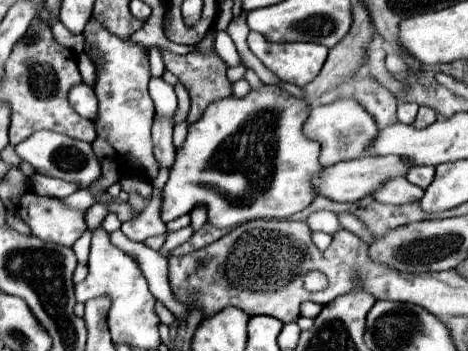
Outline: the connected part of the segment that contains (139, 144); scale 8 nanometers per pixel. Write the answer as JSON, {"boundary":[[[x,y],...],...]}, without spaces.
{"boundary":[[[91,17],[85,25],[83,37],[91,51],[91,61],[95,63],[95,95],[99,99],[99,111],[95,117],[97,139],[93,141],[93,151],[97,159],[121,159],[135,169],[143,169],[145,179],[153,181],[159,173],[159,163],[153,155],[151,143],[151,123],[155,117],[153,101],[147,93],[149,83],[149,55],[147,49],[129,39],[121,39],[107,31],[107,27]]]}

